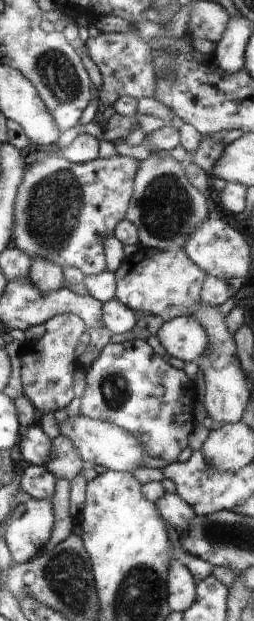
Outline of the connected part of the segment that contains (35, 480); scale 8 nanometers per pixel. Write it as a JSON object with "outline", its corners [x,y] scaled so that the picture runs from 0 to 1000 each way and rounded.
{"outline":[[[118,749],[75,771],[83,773],[79,794],[98,795],[106,802],[205,804],[220,771],[181,750]]]}

